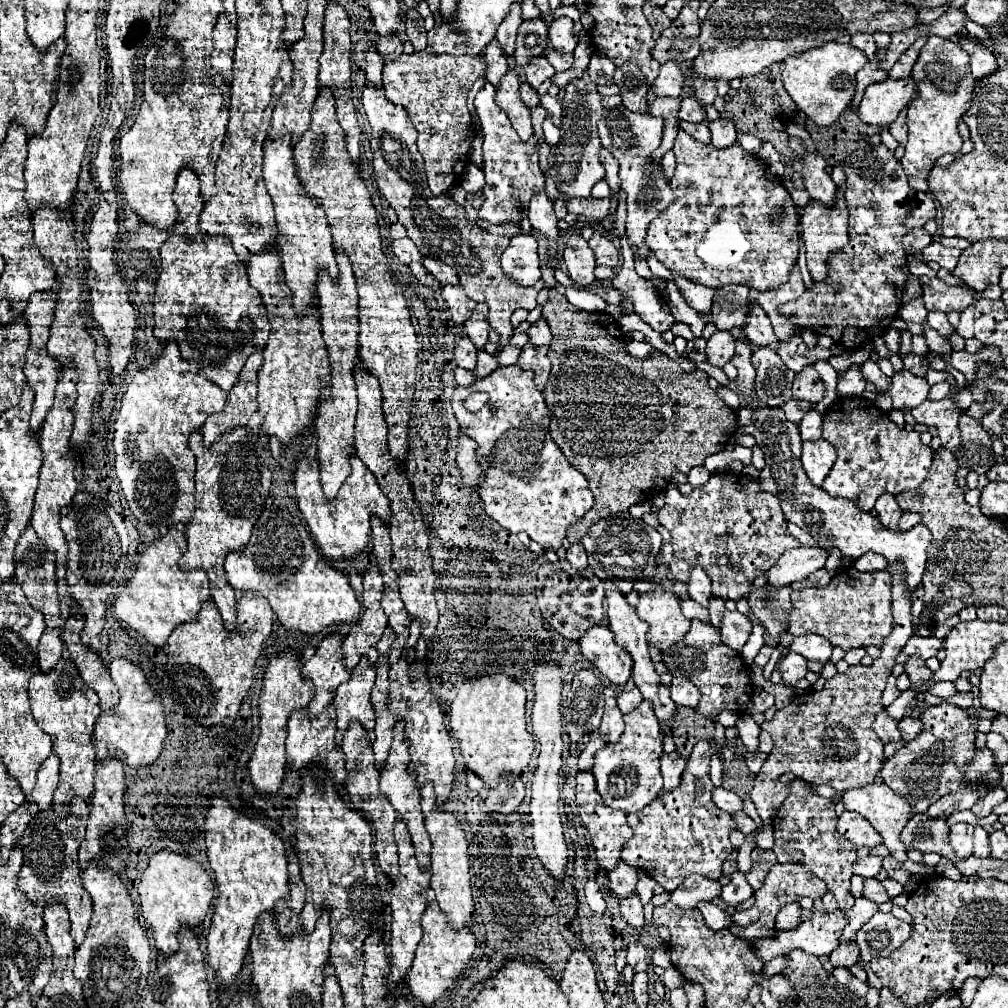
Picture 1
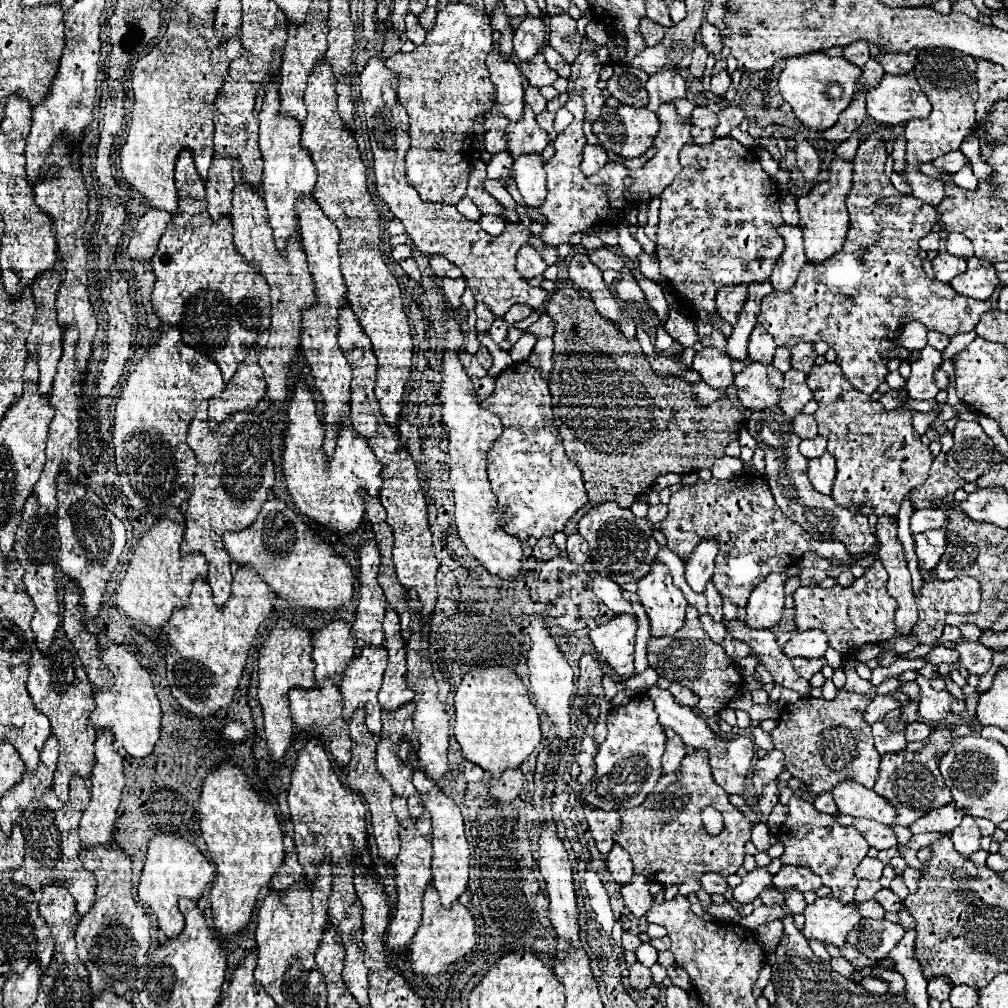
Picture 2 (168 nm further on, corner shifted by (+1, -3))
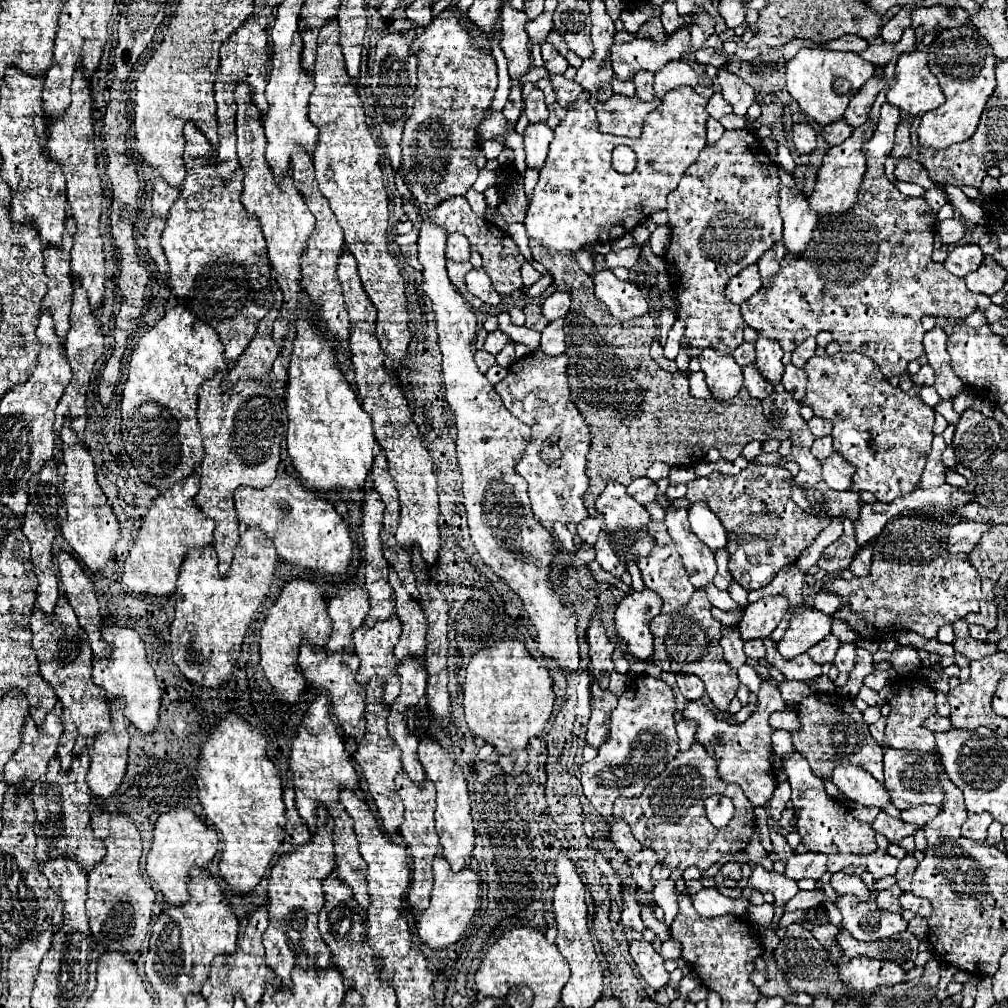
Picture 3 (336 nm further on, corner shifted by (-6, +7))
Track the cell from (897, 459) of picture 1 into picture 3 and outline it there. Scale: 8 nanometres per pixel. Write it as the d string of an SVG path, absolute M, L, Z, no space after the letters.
M862 353L814 355L804 371L808 385L802 405L808 405L818 417L832 419L834 451L858 469L854 489L870 491L884 503L914 491L932 449L934 409L900 387L892 387L880 367Z

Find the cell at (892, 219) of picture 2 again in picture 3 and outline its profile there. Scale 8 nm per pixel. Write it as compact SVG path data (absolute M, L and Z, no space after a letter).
M886 101L886 103L882 105L880 121L878 121L878 127L876 127L874 135L864 143L864 155L866 155L866 161L868 161L868 163L866 163L868 167L866 167L866 173L864 173L864 181L862 181L862 185L860 185L860 191L858 191L858 201L852 205L850 211L846 211L846 215L820 217L818 223L816 223L816 227L814 227L814 233L812 233L812 239L810 239L806 251L800 253L800 255L786 253L784 259L782 259L782 263L780 263L780 269L778 269L778 273L772 277L770 285L768 285L768 287L762 287L756 295L752 295L748 301L742 303L742 317L744 317L744 321L746 321L754 331L762 333L764 337L778 341L784 351L794 351L804 339L816 337L820 331L830 331L832 337L834 337L834 341L840 345L840 349L842 349L844 353L856 351L856 353L862 353L862 355L866 355L866 357L870 357L872 361L876 361L876 363L880 365L884 377L888 377L888 379L890 379L892 375L902 375L902 373L906 371L906 367L908 367L910 361L920 359L920 357L924 355L924 347L922 347L922 323L920 323L920 319L922 319L924 315L942 315L942 317L948 317L948 319L954 317L956 321L962 321L962 319L966 319L970 313L974 313L974 311L978 311L978 309L984 311L984 309L990 307L990 303L992 303L990 297L982 297L982 295L970 293L970 291L966 289L966 281L964 281L962 277L952 275L950 271L946 271L944 265L934 263L934 261L930 259L930 255L932 255L932 239L934 239L934 223L936 223L936 217L934 217L932 209L928 207L928 203L926 203L922 197L904 197L904 195L886 179L886 175L884 175L884 163L886 163L886 159L888 159L888 155L890 155L890 149L892 149L892 145L894 145L894 131L896 131L898 121L900 121L900 109L894 107L894 105L890 105L890 103Z

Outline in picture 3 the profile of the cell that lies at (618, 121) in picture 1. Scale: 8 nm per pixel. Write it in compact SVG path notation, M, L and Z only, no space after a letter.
M614 95L606 103L596 103L594 109L600 119L602 133L636 139L642 133L644 117L650 111L654 111L658 105L660 105L660 99L652 99L646 103L646 101L640 101L636 95L634 97Z

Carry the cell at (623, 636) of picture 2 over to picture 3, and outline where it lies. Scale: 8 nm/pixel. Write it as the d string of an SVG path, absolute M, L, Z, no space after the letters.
M644 589L640 593L628 593L616 609L616 633L626 645L628 653L640 661L652 657L652 635L648 631L650 621L660 613L662 599L658 593Z

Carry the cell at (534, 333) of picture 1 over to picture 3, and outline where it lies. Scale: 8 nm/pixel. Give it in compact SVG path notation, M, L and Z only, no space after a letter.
M560 291L548 295L544 299L544 303L542 303L542 313L544 313L544 317L548 321L554 321L558 317L566 317L568 309L570 309L570 295L568 293L560 293Z

